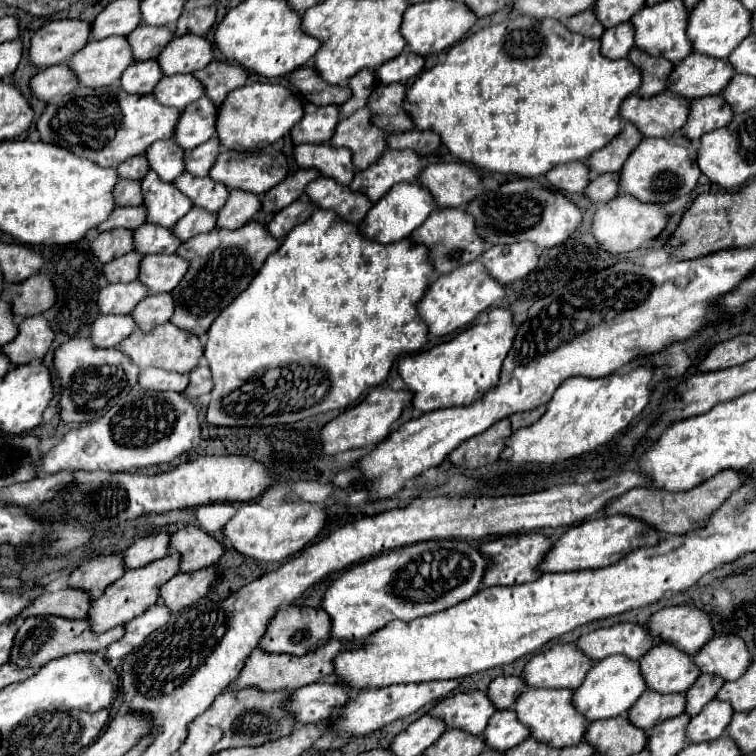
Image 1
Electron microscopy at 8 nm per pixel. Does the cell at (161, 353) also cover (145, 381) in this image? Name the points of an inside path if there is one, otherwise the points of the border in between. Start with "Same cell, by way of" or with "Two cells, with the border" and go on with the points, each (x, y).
Two cells, with the border (141, 370), (147, 369), (148, 367), (155, 367), (175, 371), (178, 373), (189, 374)

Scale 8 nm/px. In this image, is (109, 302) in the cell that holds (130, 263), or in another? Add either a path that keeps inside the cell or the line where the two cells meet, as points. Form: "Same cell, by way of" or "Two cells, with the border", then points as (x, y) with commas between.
Two cells, with the border (109, 283), (129, 283), (138, 280)

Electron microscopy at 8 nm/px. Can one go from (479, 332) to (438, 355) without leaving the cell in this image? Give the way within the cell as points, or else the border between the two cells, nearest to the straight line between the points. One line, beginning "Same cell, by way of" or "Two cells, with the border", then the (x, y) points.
Same cell, by way of (457, 348)

